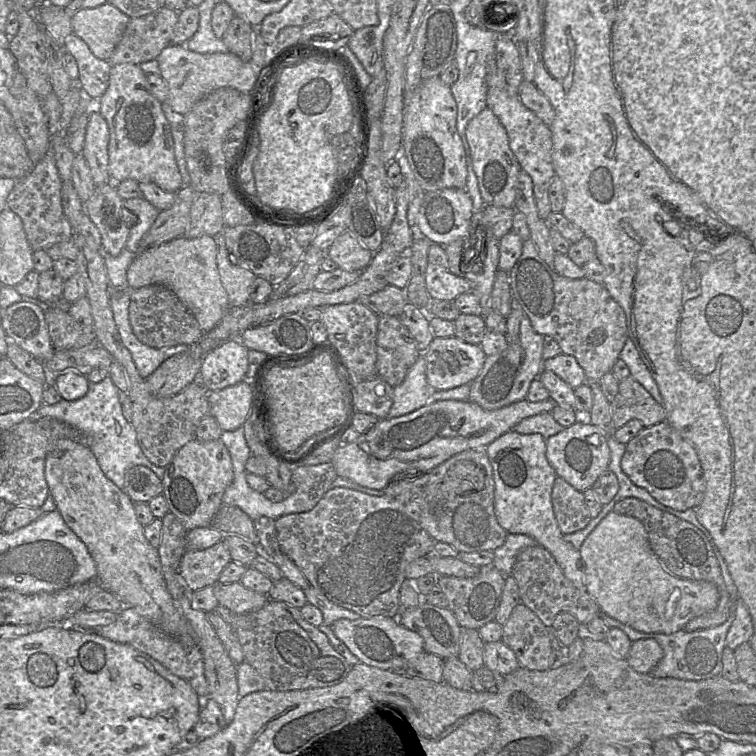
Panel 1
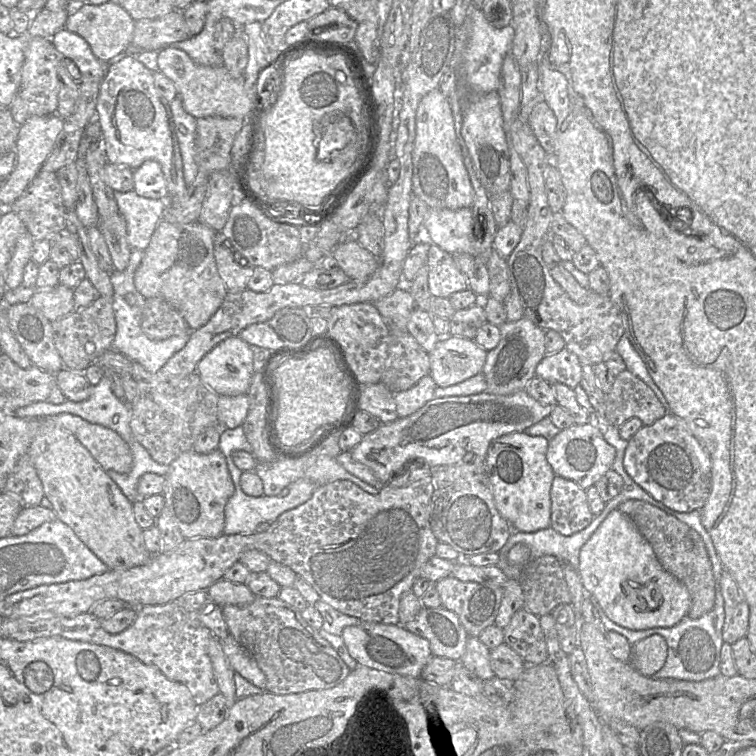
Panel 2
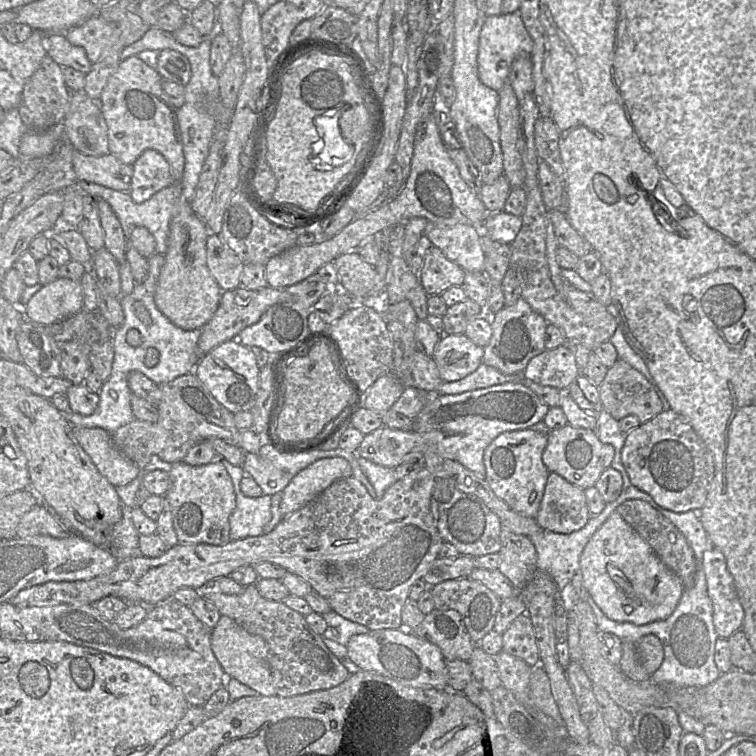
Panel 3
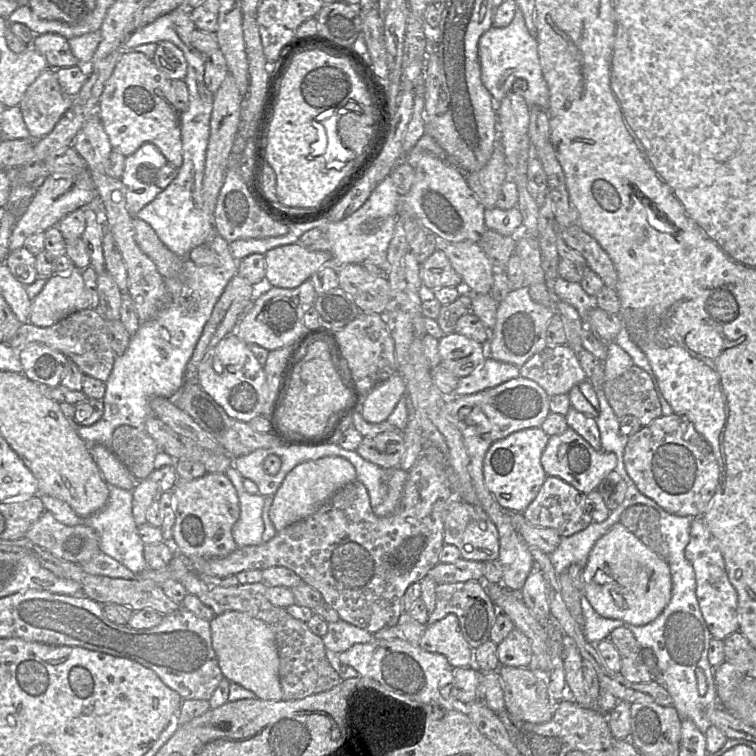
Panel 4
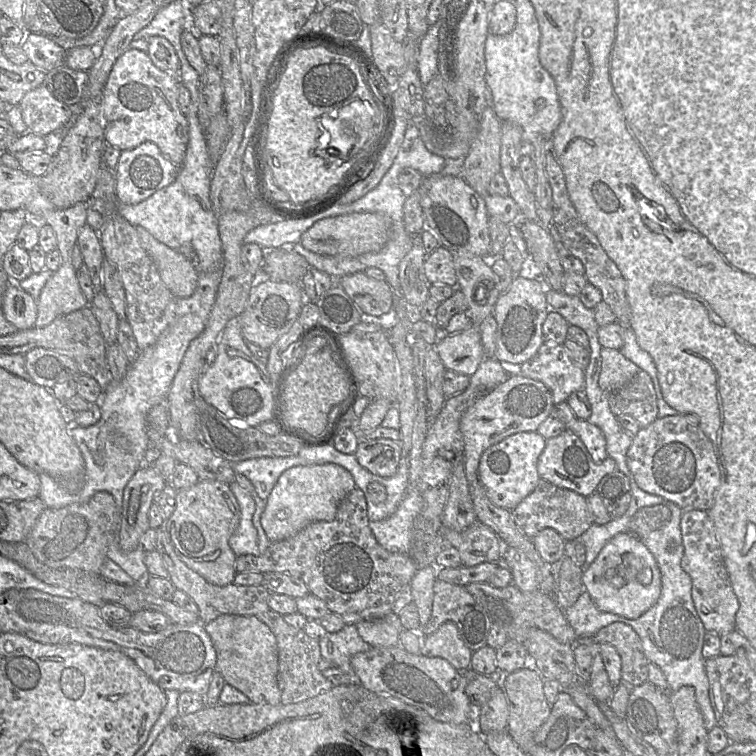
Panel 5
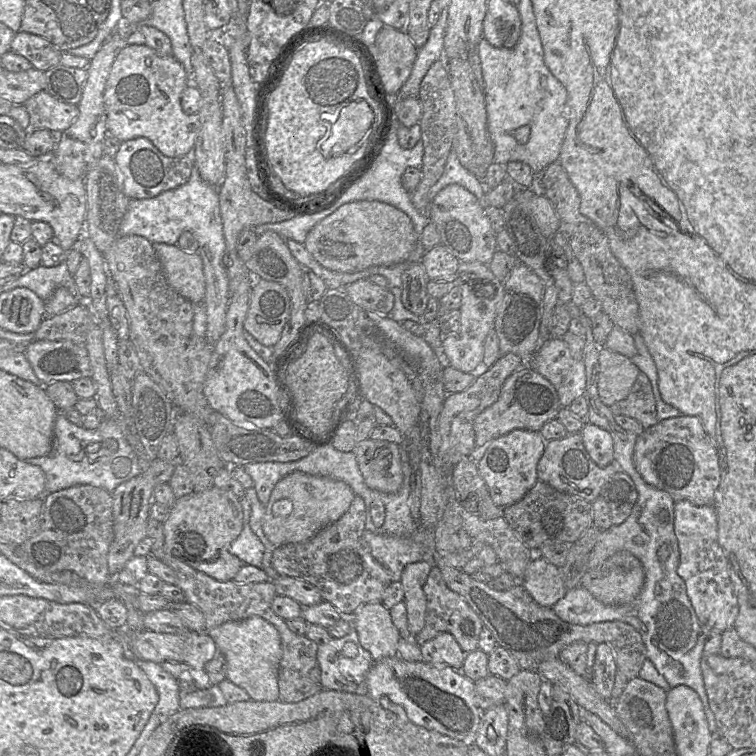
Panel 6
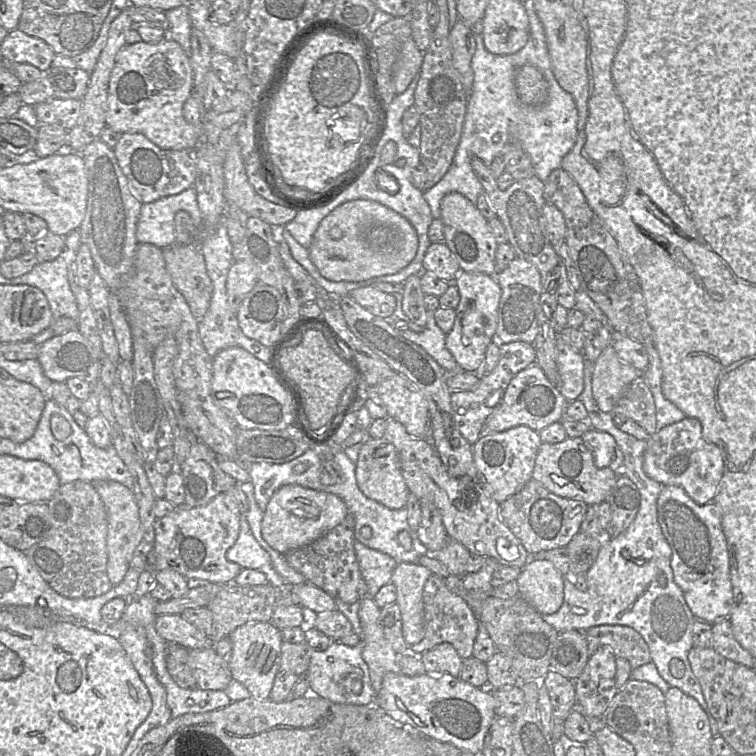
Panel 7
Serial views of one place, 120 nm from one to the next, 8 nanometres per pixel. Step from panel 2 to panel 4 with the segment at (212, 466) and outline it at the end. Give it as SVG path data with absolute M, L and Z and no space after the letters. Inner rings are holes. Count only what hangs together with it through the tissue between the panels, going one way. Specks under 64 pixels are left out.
M209 473L193 480L180 480L174 486L175 523L172 546L186 557L219 558L235 551L232 528L240 515L237 491L225 473Z

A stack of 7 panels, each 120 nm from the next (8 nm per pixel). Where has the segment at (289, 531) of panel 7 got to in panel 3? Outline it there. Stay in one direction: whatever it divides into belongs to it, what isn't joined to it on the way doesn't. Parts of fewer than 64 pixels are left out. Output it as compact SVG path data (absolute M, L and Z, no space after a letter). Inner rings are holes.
M342 457L318 459L299 471L282 491L280 512L288 516L314 500L333 482L352 476L348 461Z

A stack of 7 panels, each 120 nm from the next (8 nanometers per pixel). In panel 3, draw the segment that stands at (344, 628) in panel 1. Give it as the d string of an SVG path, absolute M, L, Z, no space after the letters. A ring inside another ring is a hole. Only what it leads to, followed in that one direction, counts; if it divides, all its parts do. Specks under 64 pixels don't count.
M381 629L353 635L347 645L347 656L360 670L374 672L413 688L436 689L447 687L447 661L438 646L416 637L406 629Z

